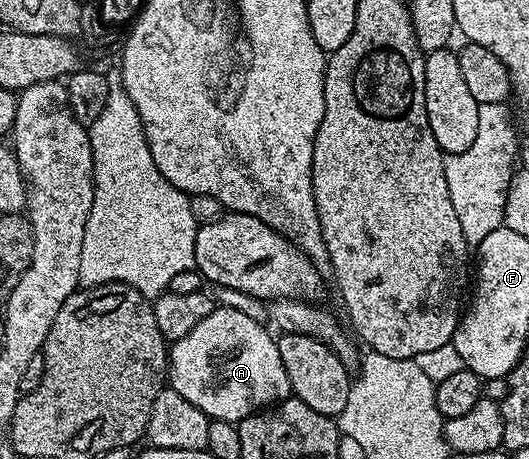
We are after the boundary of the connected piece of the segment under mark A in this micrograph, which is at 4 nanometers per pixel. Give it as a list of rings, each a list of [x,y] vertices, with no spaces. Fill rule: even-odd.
[[[216,307],[207,318],[196,323],[184,339],[173,342],[168,349],[168,385],[176,390],[192,407],[200,407],[211,421],[240,422],[279,401],[291,396],[288,371],[280,359],[277,340],[263,323],[250,319],[243,311]]]

